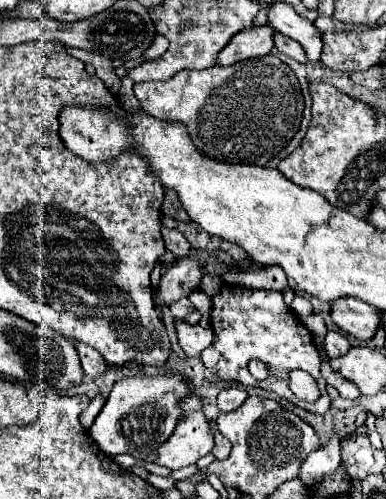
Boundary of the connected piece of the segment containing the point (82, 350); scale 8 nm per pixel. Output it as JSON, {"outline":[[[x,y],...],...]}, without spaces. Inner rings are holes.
{"outline":[[[73,342],[73,346],[79,354],[79,360],[87,378],[97,378],[101,372],[107,370],[107,364],[97,350],[91,350],[91,346],[85,346],[83,342]]]}

